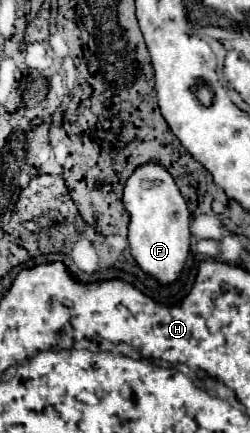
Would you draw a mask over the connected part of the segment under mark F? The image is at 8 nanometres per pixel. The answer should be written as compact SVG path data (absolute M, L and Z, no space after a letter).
M145 163L137 167L137 171L133 171L133 175L127 179L125 189L123 189L123 205L125 205L125 211L129 213L131 255L135 257L139 267L145 273L151 273L153 277L157 277L161 283L175 281L185 265L185 259L189 253L189 235L191 235L189 211L187 211L187 205L179 187L175 185L175 179L169 175L169 171L165 171L165 167L161 167L161 163Z

